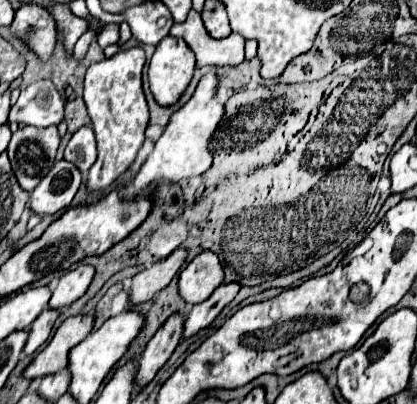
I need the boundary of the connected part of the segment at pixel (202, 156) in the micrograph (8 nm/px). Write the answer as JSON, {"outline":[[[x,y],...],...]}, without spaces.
{"outline":[[[210,71],[198,83],[192,99],[180,111],[176,111],[172,115],[162,137],[156,141],[154,151],[150,153],[150,157],[146,159],[146,163],[140,167],[138,175],[130,183],[130,189],[128,189],[130,193],[138,195],[160,179],[168,179],[168,181],[190,179],[190,177],[206,173],[212,167],[210,141],[212,141],[212,135],[220,127],[222,117],[224,117],[224,103],[220,103],[216,99],[216,89],[218,89],[218,77],[214,71]]]}

